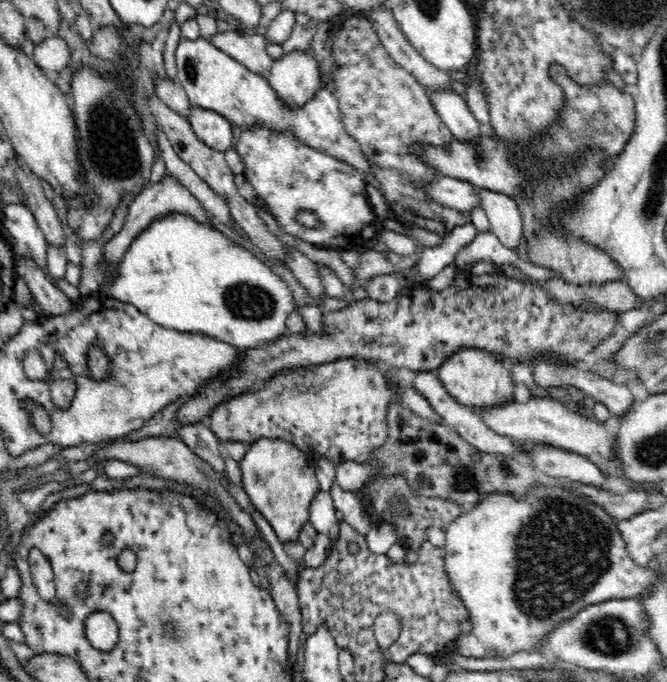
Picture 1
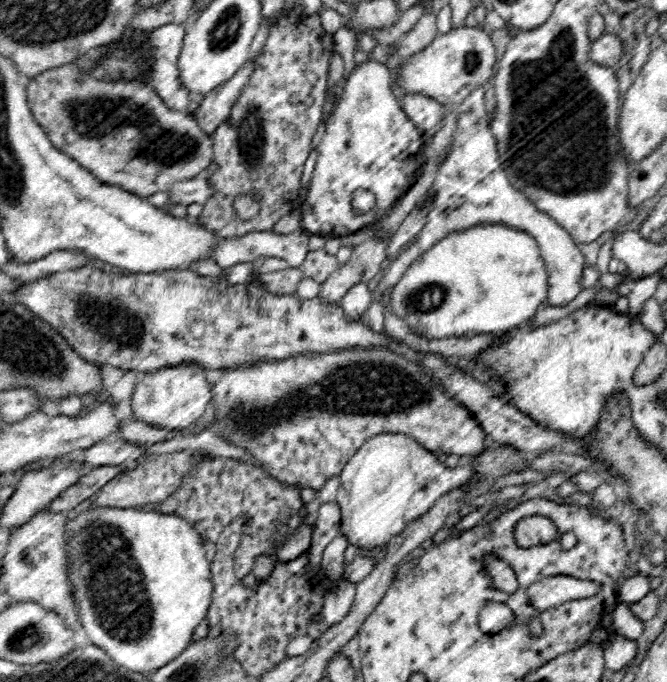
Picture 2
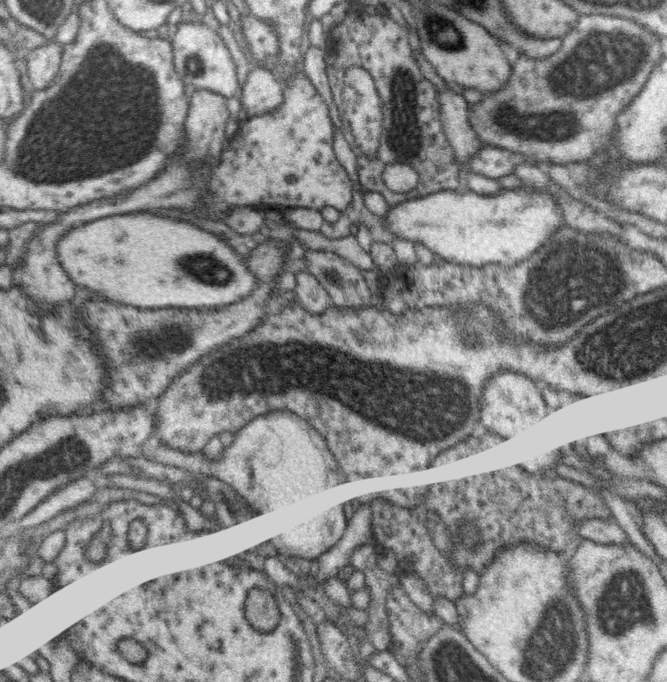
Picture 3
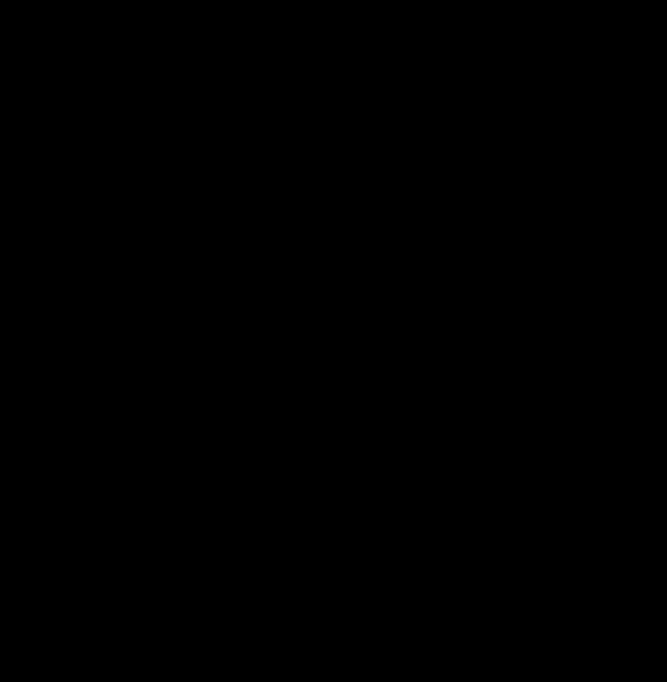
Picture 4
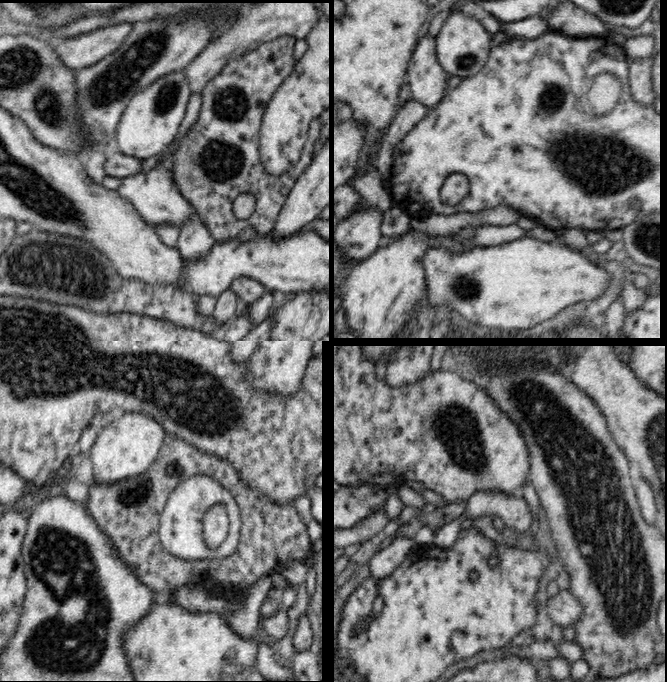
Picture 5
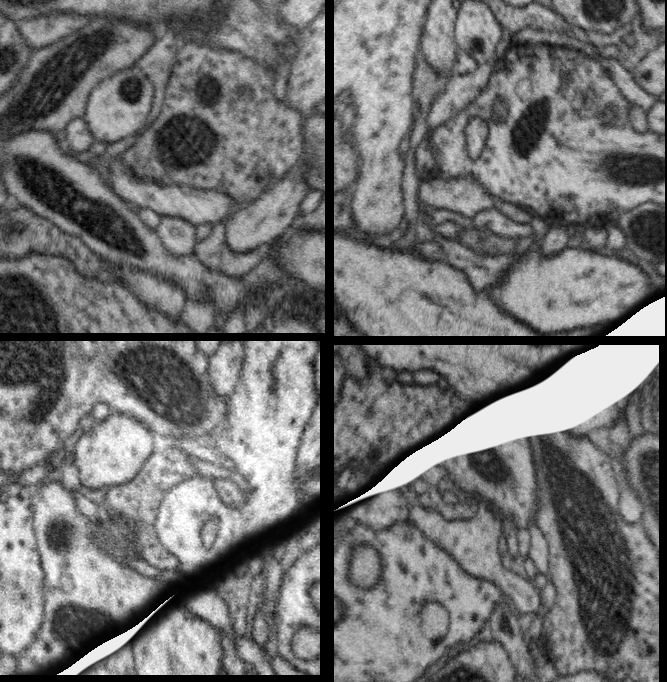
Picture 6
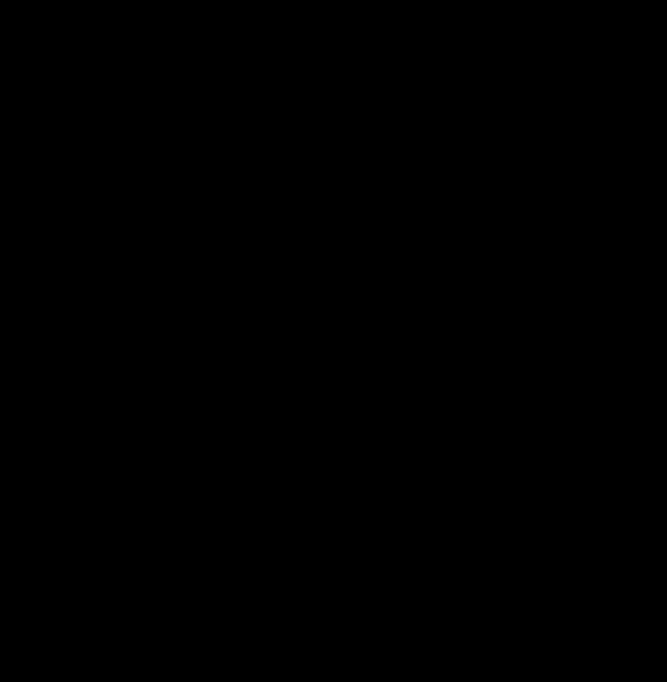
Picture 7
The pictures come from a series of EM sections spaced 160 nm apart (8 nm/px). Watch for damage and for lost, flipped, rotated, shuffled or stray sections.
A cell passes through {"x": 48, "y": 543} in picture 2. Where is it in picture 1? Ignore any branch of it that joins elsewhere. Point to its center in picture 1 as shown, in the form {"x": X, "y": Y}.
{"x": 638, "y": 533}

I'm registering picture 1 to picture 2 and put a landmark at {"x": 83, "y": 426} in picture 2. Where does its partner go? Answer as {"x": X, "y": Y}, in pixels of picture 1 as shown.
{"x": 575, "y": 433}

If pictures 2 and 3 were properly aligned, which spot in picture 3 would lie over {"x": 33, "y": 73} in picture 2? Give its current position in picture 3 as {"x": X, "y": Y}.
{"x": 637, "y": 40}

